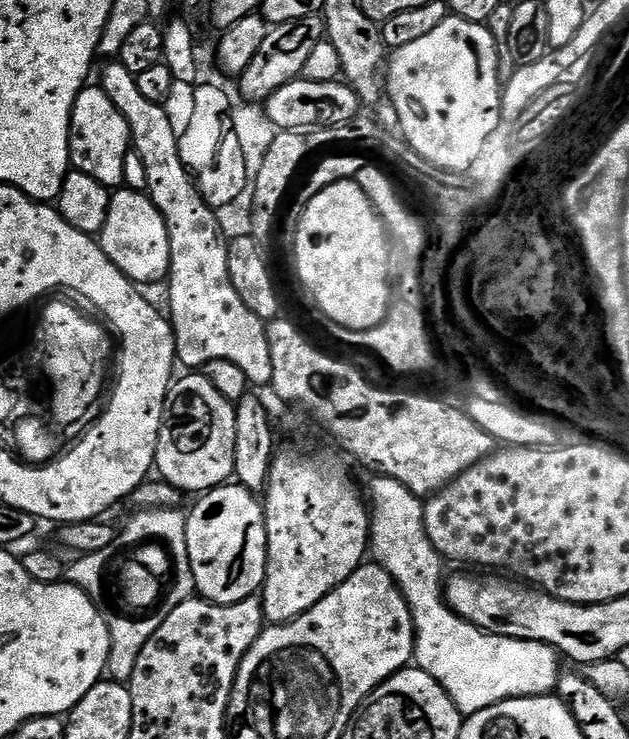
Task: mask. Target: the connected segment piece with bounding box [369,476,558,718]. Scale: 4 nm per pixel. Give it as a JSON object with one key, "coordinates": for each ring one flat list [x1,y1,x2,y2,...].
{"coordinates":[[381,476,374,479,370,484,372,500,369,494,370,556,381,566,387,565,388,556,392,556,388,573,406,598,416,627,415,667,444,687,464,718,519,696,522,689,528,694,543,693,544,680,555,685,558,680,555,651,546,650,545,645,533,640,491,636,463,620,448,605,444,598,446,564,426,534,423,501,406,492,397,480]]}

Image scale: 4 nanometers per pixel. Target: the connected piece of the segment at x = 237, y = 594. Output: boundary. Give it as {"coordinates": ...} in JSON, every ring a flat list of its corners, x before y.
{"coordinates":[[229,482,203,493,187,513,186,547,196,591,211,604,237,604,253,599,264,587,268,535,264,506,257,493,239,482]]}

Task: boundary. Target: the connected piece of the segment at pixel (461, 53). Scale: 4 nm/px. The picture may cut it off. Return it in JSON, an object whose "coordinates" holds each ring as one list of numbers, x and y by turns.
{"coordinates":[[449,14,431,34,395,49,386,60,386,96,396,107,399,135,412,145,426,162,444,171,467,173,474,166,482,146,502,124,500,97,502,81,500,70,502,50,490,34,487,24,470,22,461,16]]}

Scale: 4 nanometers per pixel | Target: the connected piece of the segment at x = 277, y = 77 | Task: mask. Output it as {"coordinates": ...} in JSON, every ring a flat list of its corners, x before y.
{"coordinates":[[320,14,269,27,266,42,262,42,258,54,254,54,254,62,250,62,250,66,246,66,246,70,238,77,240,92,246,98,244,100,256,106,263,105,280,87,284,87,292,80,297,79,303,73,306,62,314,51,314,46,318,46,321,40,325,39,325,36,324,17]]}

